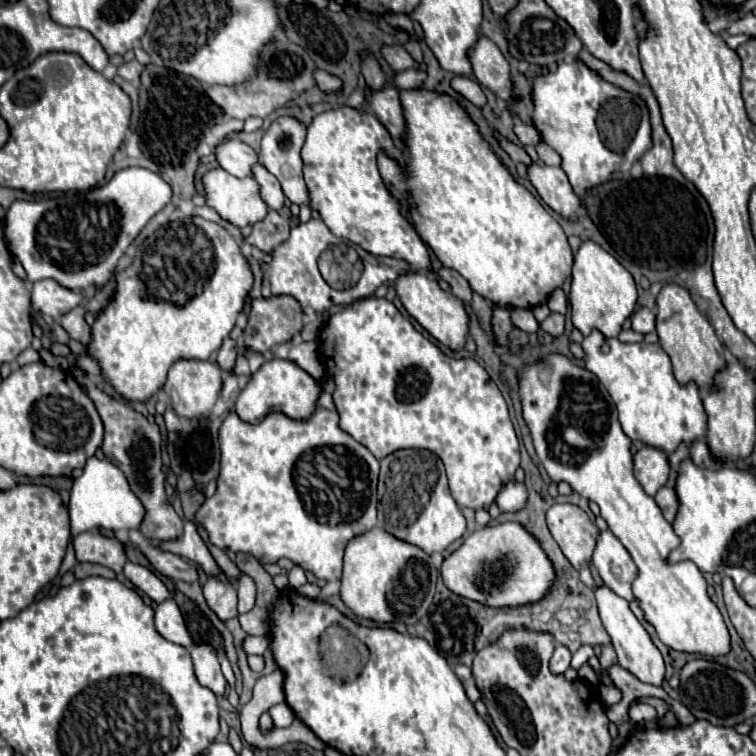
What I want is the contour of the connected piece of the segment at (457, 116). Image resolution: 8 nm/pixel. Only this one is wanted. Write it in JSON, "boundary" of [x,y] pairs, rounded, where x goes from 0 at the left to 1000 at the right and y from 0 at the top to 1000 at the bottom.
{"boundary":[[[532,118],[529,131],[537,155],[537,221],[529,221],[511,205],[500,208],[500,221],[556,313],[571,327],[587,353],[603,356],[632,390],[653,403],[667,409],[706,409],[720,403],[730,385],[746,377],[759,348],[757,329],[738,292],[720,279],[704,255],[680,239],[601,131],[556,118]]]}

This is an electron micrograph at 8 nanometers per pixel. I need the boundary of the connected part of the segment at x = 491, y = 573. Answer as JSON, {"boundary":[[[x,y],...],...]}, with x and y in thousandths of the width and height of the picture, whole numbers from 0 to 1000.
{"boundary":[[[667,692],[659,697],[640,697],[622,705],[614,713],[614,721],[587,739],[585,763],[590,776],[603,787],[611,787],[616,792],[624,792],[648,803],[683,803],[683,800],[706,798],[717,792],[733,769],[733,753],[722,731],[714,726],[714,718],[690,694]]]}

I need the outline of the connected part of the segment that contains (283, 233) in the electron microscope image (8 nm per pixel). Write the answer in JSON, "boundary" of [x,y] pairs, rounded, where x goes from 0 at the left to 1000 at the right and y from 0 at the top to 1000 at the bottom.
{"boundary":[[[354,279],[354,284],[341,292],[341,298],[333,298],[333,308],[323,316],[323,321],[354,335],[362,329],[362,324],[373,324],[378,313],[384,313],[381,292],[373,290],[365,279]]]}

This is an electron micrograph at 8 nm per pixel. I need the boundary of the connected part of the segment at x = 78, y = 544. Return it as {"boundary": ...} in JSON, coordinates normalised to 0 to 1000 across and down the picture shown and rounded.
{"boundary":[[[119,702],[106,705],[95,716],[101,739],[116,742],[116,745],[132,745],[138,750],[146,750],[153,758],[161,758],[161,747],[167,742],[161,718],[156,713],[143,713],[135,708],[124,708]]]}

